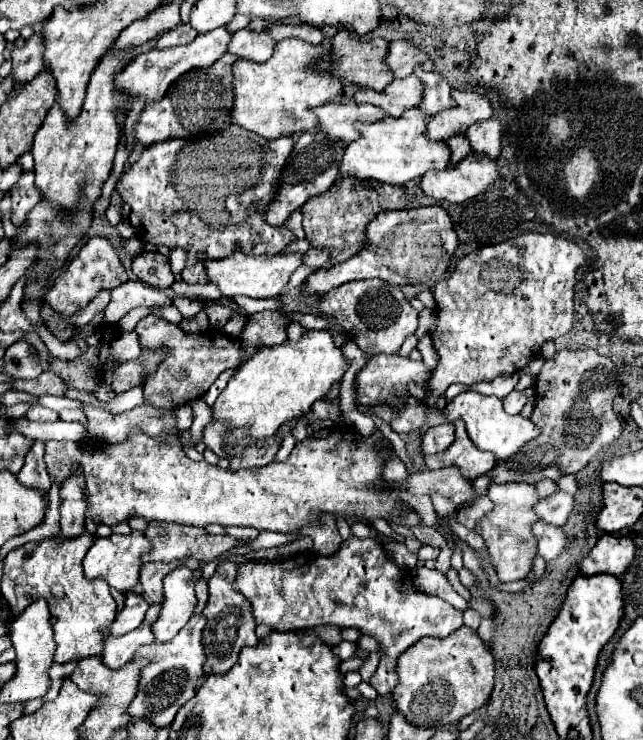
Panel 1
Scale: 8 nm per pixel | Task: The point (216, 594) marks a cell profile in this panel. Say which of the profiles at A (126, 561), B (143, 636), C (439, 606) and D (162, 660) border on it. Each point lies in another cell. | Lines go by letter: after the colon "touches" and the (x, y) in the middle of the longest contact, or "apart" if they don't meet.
A: apart
B: apart
C: touches (244, 595)
D: touches (203, 642)

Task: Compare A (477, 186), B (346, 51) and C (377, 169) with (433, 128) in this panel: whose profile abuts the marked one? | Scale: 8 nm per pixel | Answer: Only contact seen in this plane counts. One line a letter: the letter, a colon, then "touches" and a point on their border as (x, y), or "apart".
A: apart
B: apart
C: touches (430, 137)

